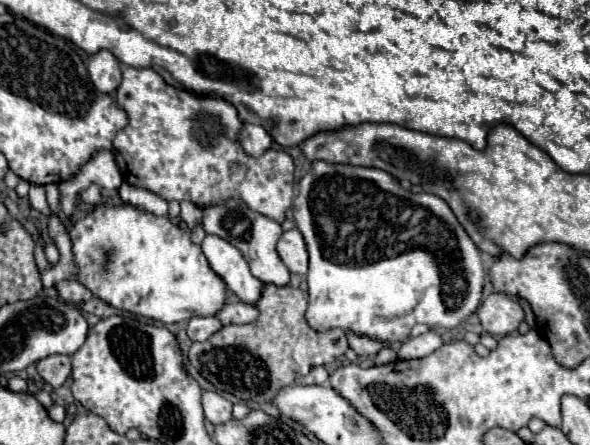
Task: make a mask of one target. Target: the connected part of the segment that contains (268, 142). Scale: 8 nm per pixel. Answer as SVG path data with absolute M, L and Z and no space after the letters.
M244 124L242 128L242 146L250 156L260 156L264 154L264 150L268 150L272 146L272 136L258 124Z

